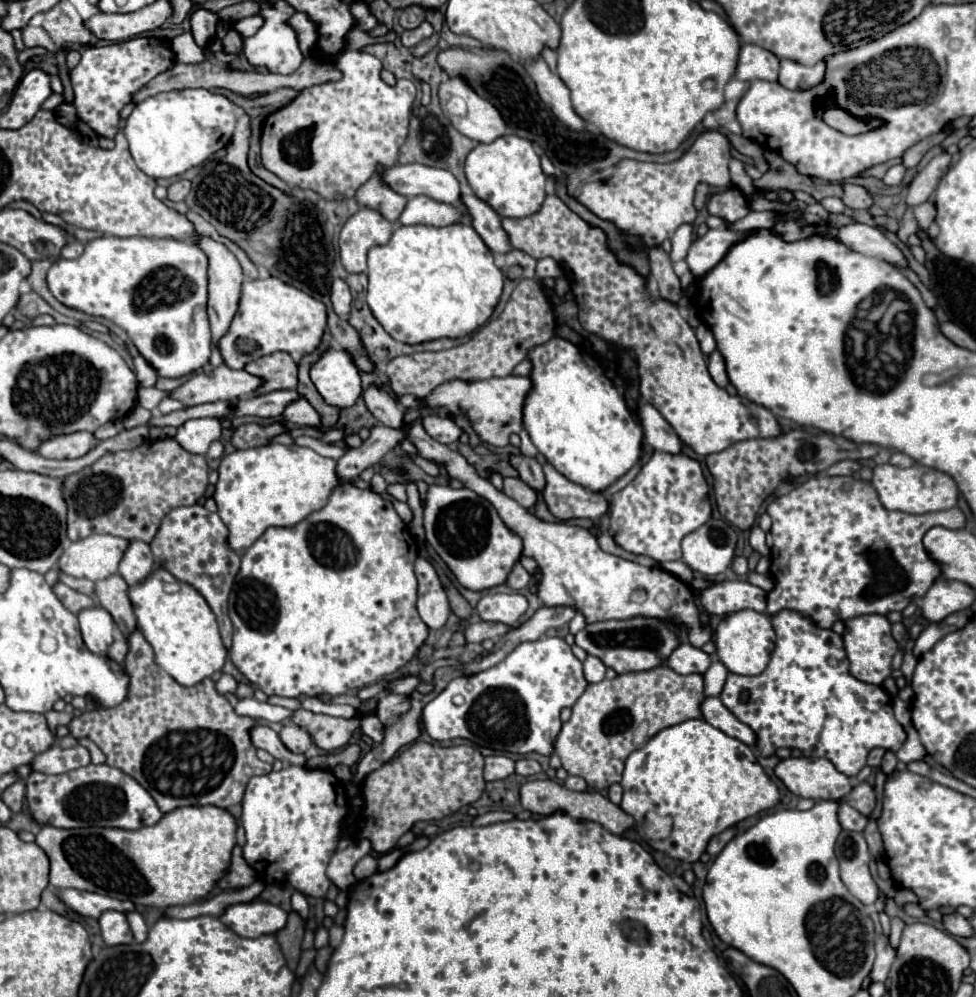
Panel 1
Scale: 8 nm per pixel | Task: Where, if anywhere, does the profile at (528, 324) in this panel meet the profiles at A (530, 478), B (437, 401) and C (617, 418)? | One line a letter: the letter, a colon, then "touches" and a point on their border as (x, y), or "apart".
A: apart
B: touches (466, 381)
C: touches (538, 345)

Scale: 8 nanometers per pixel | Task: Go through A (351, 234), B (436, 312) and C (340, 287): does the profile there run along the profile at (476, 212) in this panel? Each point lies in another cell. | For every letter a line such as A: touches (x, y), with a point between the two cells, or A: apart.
A: apart
B: touches (481, 238)
C: apart

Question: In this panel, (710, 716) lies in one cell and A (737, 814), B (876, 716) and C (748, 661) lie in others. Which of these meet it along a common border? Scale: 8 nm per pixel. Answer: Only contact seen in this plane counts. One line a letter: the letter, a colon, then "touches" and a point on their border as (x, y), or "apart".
A: touches (727, 734)
B: touches (739, 720)
C: apart

